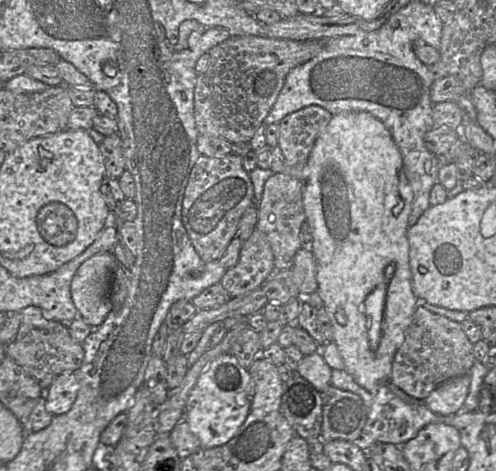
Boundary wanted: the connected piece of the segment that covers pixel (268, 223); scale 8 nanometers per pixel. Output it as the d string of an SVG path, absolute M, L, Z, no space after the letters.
M273 173L265 182L257 208L256 228L267 238L274 256L275 271L291 269L296 252L303 247L300 228L306 220L303 202L303 182L284 173Z

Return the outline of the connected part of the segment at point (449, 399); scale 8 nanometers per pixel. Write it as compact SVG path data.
M470 374L451 378L435 388L423 402L437 415L454 415L463 409L470 382Z

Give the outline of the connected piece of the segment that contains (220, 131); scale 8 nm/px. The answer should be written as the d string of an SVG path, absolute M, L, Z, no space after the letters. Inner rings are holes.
M246 35L230 37L211 48L208 51L208 68L197 75L194 89L194 118L199 134L218 137L232 144L248 143L275 103L288 72L317 56L328 39L298 41Z

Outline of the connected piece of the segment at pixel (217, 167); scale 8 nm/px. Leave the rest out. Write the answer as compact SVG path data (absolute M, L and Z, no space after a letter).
M230 153L223 157L200 155L190 173L182 202L182 223L188 237L204 262L217 261L233 238L245 210L253 205L254 188L248 172L242 165L242 157Z

